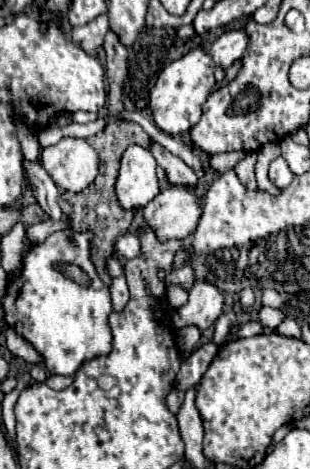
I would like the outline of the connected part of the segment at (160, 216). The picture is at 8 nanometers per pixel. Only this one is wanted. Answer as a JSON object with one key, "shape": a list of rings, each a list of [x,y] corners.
{"shape":[[[175,187],[161,191],[145,209],[139,231],[147,227],[161,239],[189,239],[201,217],[201,199],[193,189]]]}

